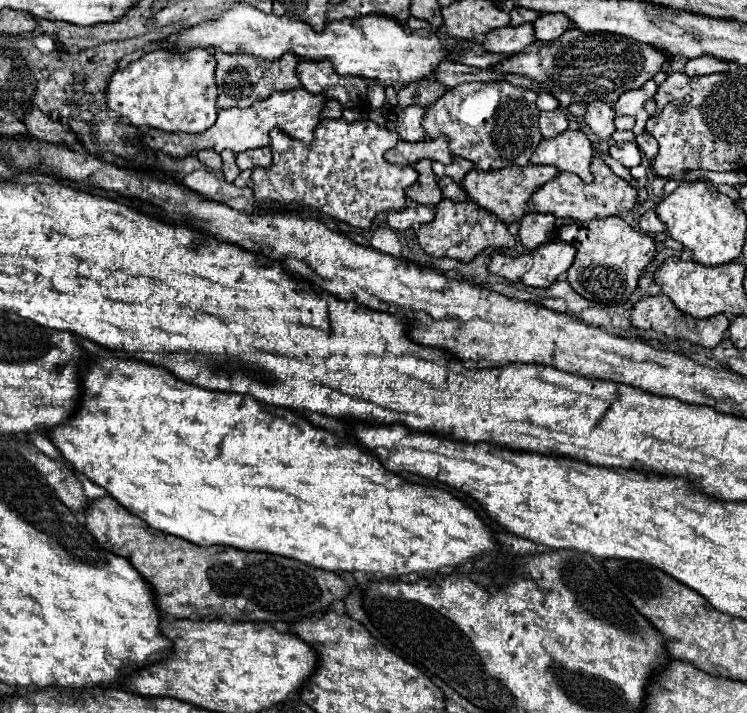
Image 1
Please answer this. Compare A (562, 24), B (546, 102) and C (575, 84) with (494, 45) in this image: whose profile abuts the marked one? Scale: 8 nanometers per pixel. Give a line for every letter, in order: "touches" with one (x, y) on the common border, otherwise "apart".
A: touches (533, 32)
B: apart
C: touches (521, 50)

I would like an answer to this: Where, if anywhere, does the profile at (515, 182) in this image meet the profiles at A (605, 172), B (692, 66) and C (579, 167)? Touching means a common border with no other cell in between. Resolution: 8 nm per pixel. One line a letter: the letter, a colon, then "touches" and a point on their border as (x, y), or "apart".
A: touches (537, 190)
B: apart
C: touches (545, 164)

